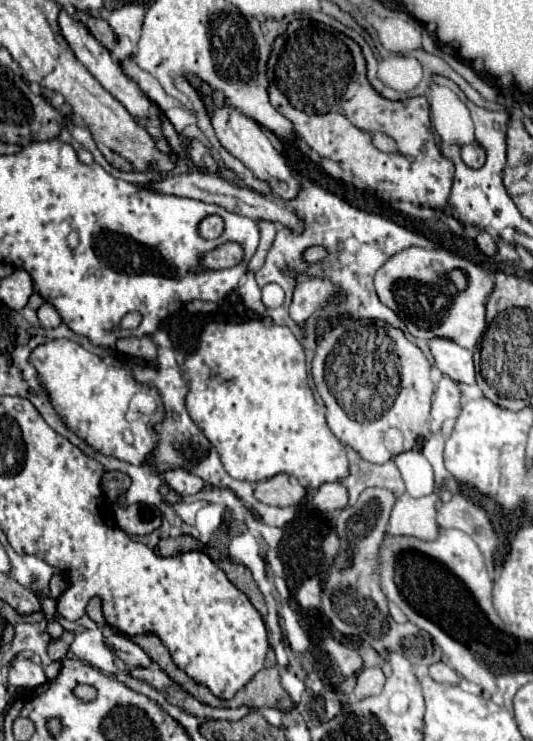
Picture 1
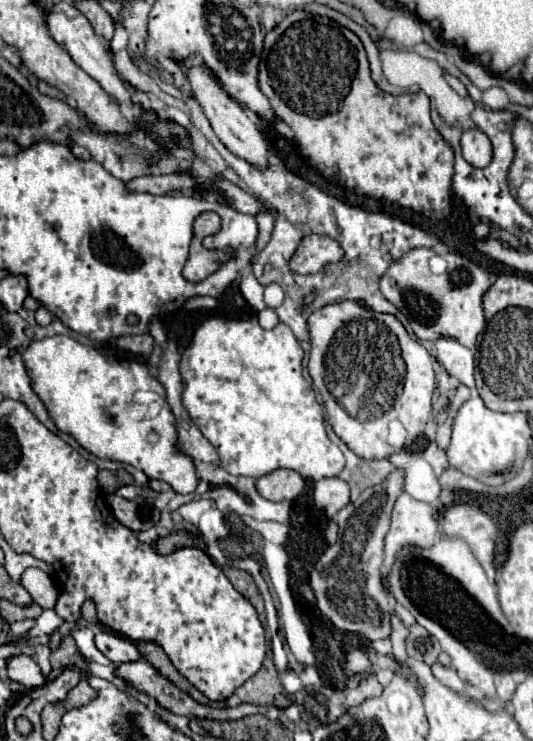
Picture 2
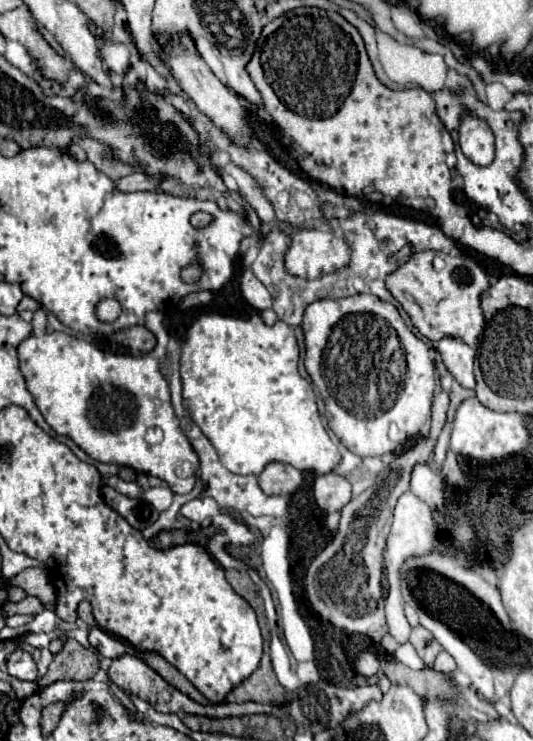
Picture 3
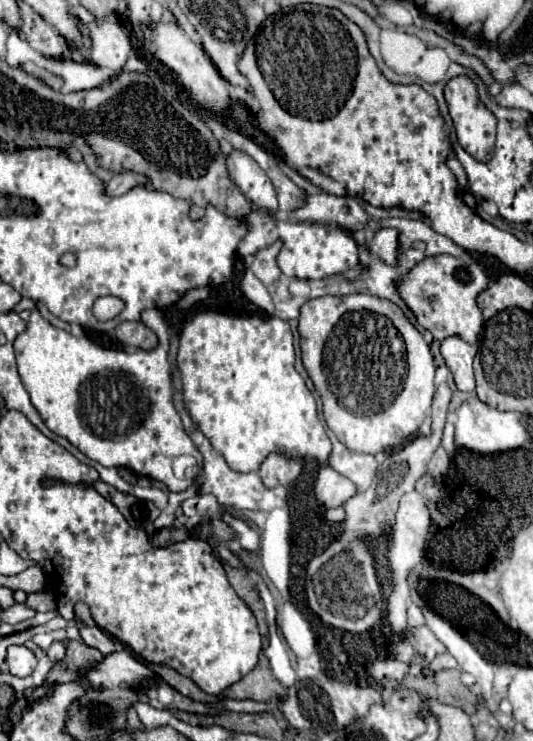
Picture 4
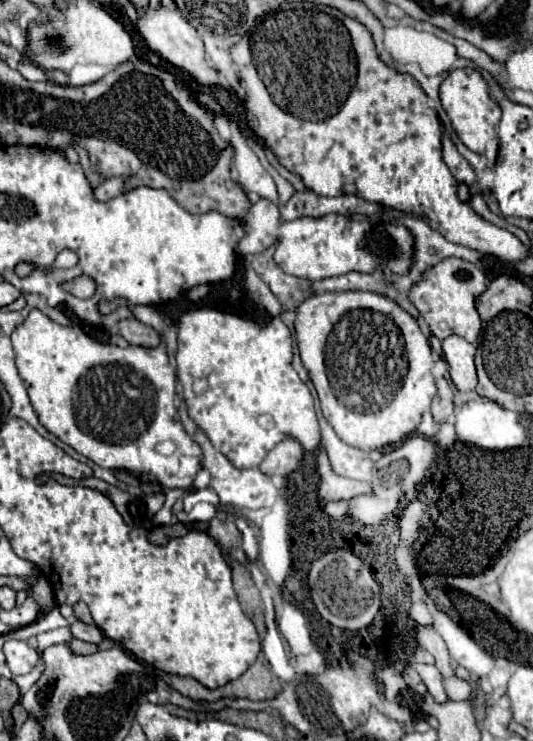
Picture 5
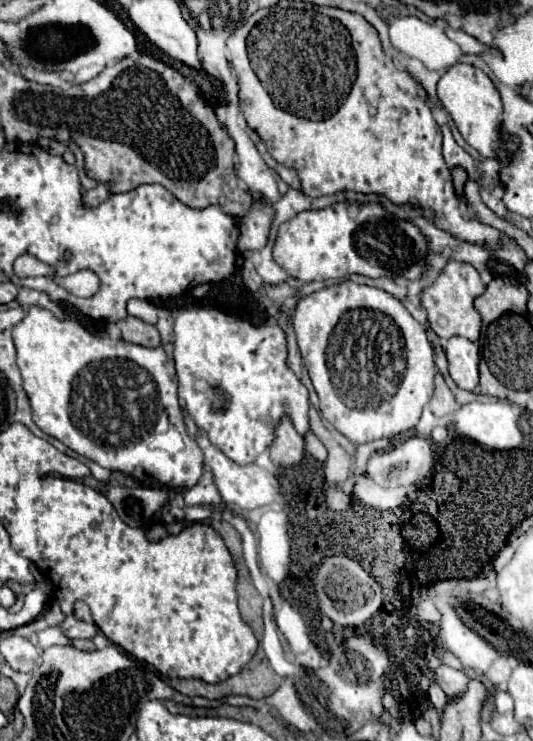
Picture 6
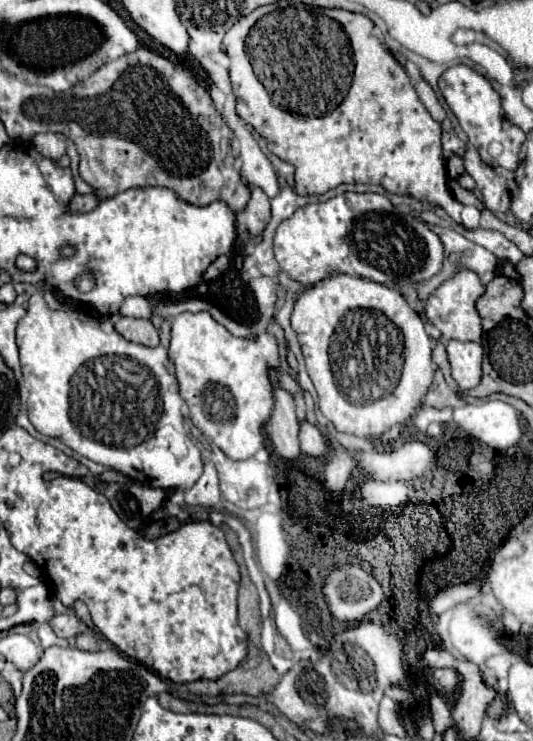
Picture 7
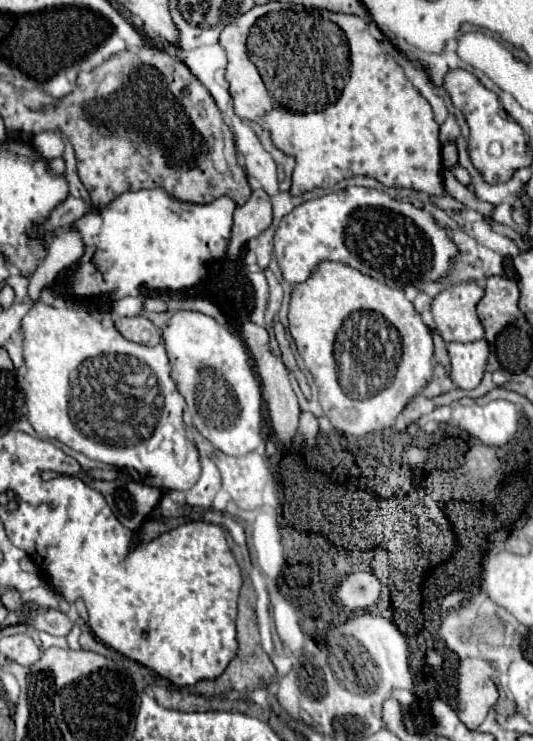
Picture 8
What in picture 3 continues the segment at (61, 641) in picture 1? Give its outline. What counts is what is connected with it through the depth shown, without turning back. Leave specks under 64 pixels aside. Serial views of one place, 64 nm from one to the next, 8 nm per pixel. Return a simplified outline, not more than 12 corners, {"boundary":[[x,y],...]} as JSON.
{"boundary":[[66,638],[38,686],[90,680],[100,656]]}

